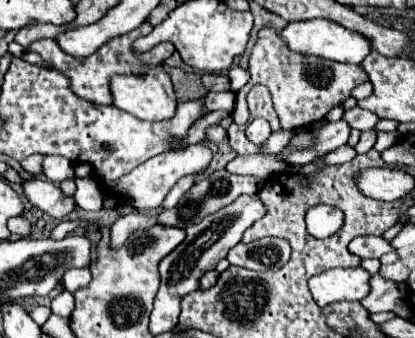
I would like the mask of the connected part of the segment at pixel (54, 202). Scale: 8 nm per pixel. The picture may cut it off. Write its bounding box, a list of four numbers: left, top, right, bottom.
[21,177,75,219]

